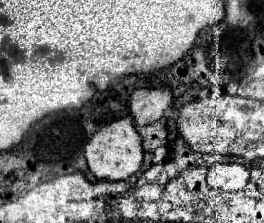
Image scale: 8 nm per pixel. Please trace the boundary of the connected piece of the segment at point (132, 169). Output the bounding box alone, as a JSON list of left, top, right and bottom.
[85,117,143,181]

